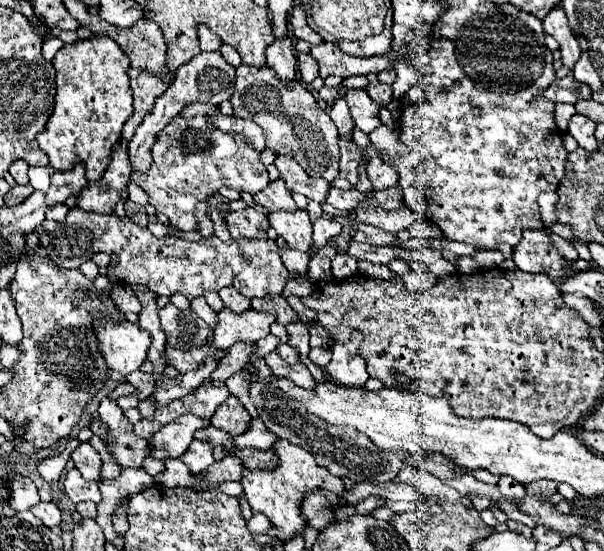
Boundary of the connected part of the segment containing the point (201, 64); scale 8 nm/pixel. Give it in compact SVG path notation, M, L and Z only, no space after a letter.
M200 52L198 56L194 56L190 62L186 62L184 66L180 66L176 70L176 78L174 84L170 84L170 88L154 102L152 106L152 114L148 118L144 118L144 122L140 124L140 128L136 130L132 144L128 146L129 159L132 164L132 173L145 175L152 164L152 142L156 140L156 136L160 134L160 130L174 118L178 116L178 112L182 110L182 106L190 104L190 102L206 102L206 104L220 104L224 100L230 100L232 92L234 92L234 80L236 78L236 68L230 66L220 52Z

